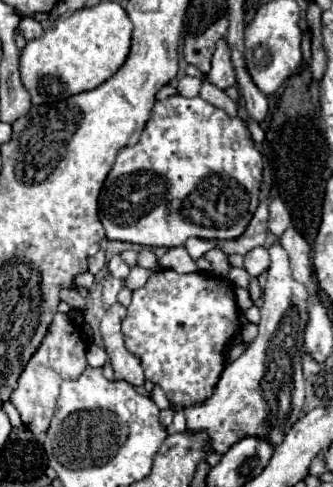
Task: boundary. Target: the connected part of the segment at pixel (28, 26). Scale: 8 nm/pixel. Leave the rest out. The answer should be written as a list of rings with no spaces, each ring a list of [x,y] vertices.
[[[24,17],[24,19],[20,21],[20,25],[18,25],[18,33],[22,33],[22,37],[24,37],[26,41],[32,41],[32,39],[42,37],[44,27],[42,27],[42,23],[38,23],[38,21],[30,19],[30,17]]]

